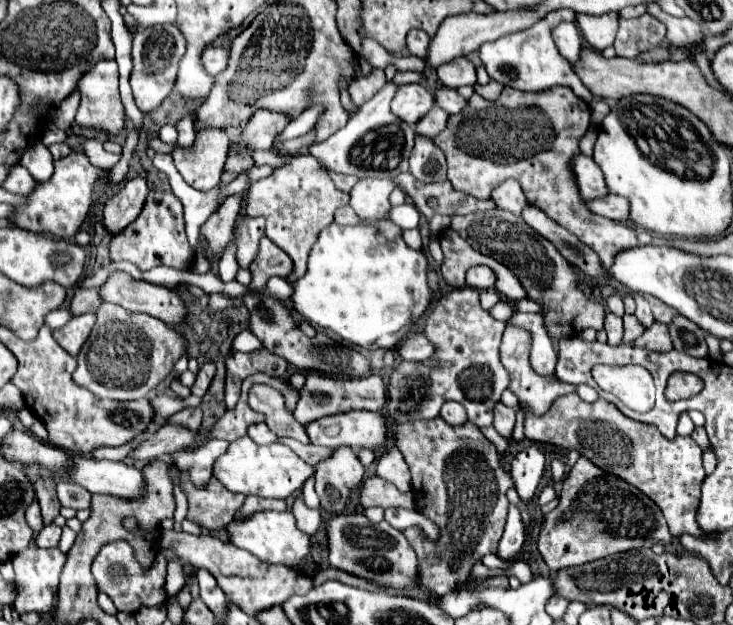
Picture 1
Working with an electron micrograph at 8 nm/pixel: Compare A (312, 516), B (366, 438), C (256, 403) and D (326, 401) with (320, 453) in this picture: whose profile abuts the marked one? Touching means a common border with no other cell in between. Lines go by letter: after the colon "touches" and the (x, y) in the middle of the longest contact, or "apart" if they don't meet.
A: apart
B: touches (322, 445)
C: touches (295, 439)
D: apart

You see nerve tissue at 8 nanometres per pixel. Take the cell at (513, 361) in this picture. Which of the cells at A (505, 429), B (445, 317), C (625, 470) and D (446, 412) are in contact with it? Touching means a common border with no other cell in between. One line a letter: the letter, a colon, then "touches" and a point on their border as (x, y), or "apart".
A: touches (514, 423)
B: touches (501, 360)
C: touches (543, 414)
D: apart

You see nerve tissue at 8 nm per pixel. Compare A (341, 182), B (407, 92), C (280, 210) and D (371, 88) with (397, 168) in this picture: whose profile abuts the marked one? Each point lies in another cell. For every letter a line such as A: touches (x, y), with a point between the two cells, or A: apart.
A: touches (345, 173)
B: touches (396, 113)
C: touches (320, 162)
D: touches (373, 95)

